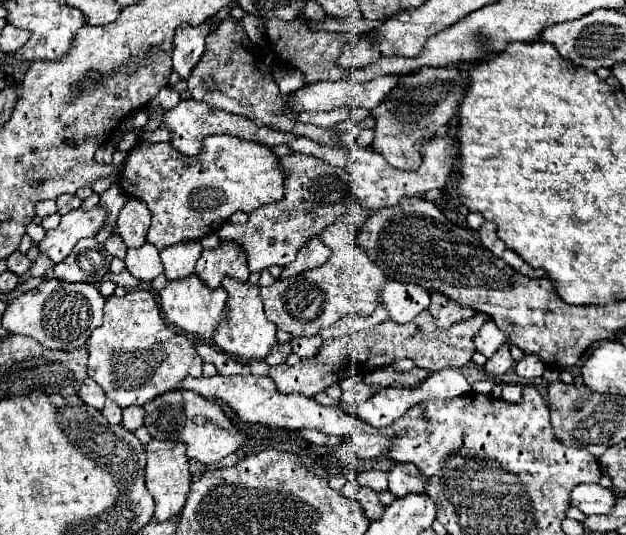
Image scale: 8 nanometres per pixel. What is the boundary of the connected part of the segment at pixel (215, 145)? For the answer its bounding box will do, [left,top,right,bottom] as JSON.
[122,135,286,251]

